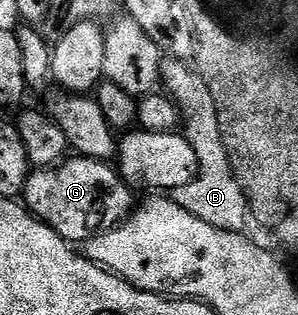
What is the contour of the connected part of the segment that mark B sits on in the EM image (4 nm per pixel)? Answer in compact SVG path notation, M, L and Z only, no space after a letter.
M177 57L162 60L160 82L163 87L165 85L166 94L179 110L183 134L189 145L193 146L198 161L198 173L194 179L189 184L177 186L169 192L169 198L209 225L226 231L242 232L246 221L249 221L248 203L231 169L219 131L218 113L207 83L190 64Z

